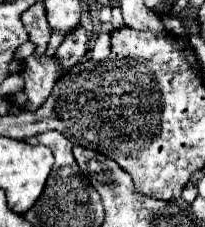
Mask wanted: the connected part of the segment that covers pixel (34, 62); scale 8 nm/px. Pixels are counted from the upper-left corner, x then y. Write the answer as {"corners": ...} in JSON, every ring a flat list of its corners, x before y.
{"corners":[[29,56,23,60,21,76,25,78,25,94,29,96,29,102,23,106,25,110,37,110,47,96,53,90,53,84,59,80,59,64,55,58,43,56]]}

